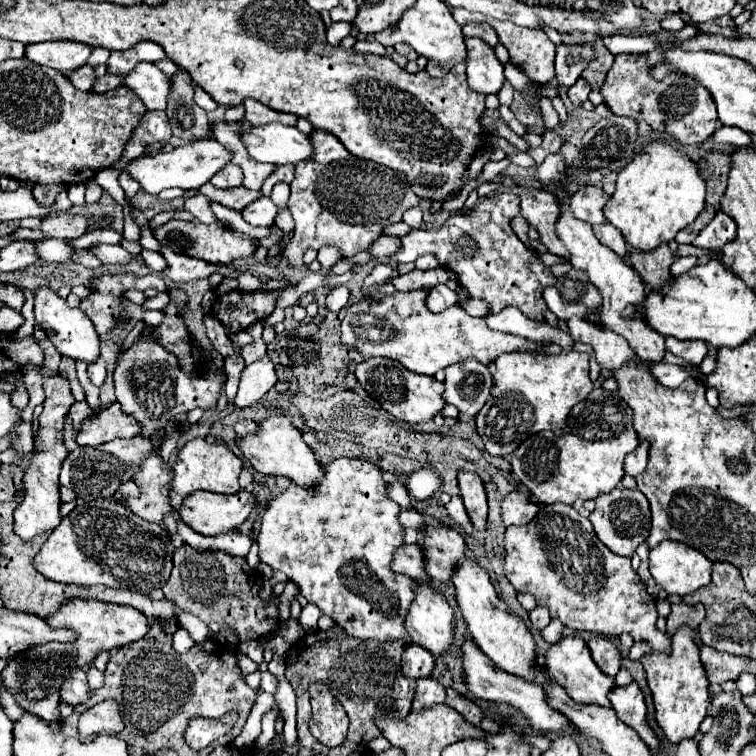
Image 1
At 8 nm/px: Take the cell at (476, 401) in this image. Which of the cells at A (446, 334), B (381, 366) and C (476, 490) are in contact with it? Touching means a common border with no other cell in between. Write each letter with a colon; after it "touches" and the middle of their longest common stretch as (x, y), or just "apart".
A: touches (468, 359)
B: touches (441, 393)
C: apart

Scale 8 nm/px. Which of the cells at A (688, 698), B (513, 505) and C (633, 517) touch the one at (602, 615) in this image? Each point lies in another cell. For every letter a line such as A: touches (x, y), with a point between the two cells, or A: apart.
A: touches (665, 652)
B: touches (528, 521)
C: touches (604, 543)

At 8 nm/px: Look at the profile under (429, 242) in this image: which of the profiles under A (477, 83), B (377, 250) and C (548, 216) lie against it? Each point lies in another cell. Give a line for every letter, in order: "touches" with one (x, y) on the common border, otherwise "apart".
A: apart
B: touches (397, 248)
C: touches (519, 203)

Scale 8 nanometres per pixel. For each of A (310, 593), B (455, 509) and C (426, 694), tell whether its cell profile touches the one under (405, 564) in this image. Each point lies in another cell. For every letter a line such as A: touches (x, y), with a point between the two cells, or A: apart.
A: touches (394, 571)
B: apart
C: apart

